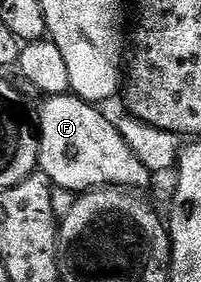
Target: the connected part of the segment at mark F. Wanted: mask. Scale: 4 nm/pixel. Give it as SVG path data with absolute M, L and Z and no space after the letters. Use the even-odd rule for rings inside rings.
M73 93L61 94L43 101L42 111L37 111L38 164L41 173L47 174L59 191L101 190L108 186L142 188L152 181L152 175L132 148L120 136L113 121L101 114L97 105L74 97Z

